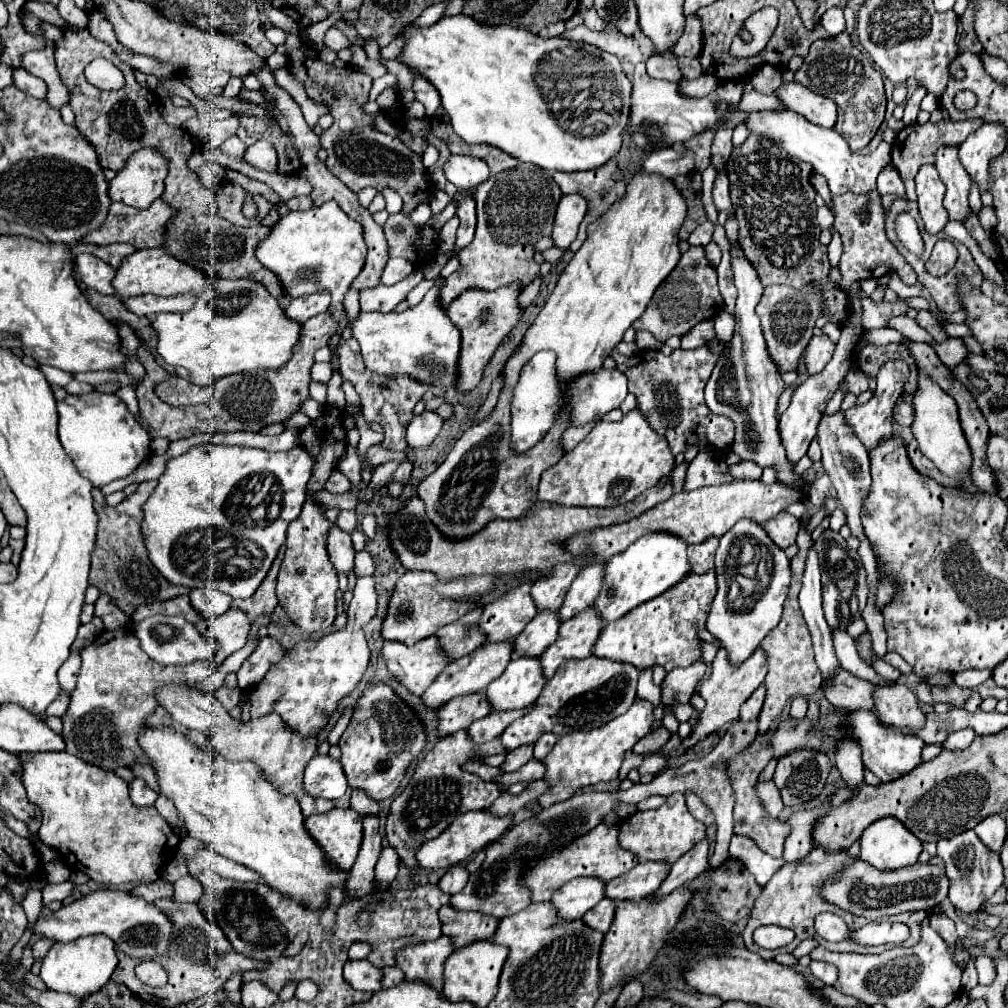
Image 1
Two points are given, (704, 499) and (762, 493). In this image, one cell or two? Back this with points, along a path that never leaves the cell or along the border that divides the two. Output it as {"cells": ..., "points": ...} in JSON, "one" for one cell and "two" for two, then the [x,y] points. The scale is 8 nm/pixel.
{"cells":"one","points":[[733,491]]}

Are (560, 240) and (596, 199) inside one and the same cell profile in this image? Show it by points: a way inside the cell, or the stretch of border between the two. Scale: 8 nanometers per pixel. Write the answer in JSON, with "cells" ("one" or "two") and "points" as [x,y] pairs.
{"cells":"two","points":[[562,195],[577,193],[584,196],[587,203],[585,217],[579,226],[577,237],[570,245],[570,249]]}

